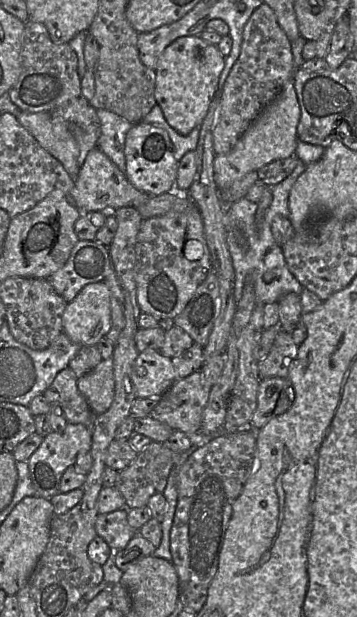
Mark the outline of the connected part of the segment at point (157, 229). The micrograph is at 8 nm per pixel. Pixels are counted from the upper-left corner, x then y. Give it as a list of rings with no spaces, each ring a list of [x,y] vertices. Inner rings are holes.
[[[194,202],[185,211],[170,211],[143,220],[134,250],[138,306],[143,313],[169,324],[184,310],[211,269],[203,221]]]

